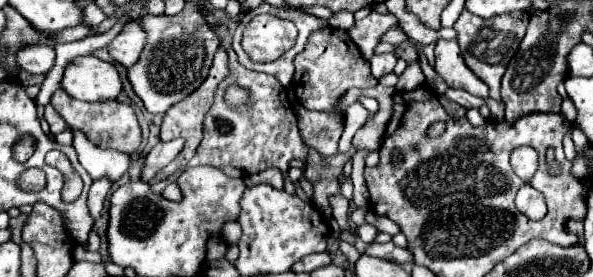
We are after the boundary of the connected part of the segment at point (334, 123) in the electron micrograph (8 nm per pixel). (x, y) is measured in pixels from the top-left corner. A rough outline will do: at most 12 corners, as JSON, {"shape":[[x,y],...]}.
{"shape":[[296,106],[302,139],[322,156],[338,152],[336,114]]}

